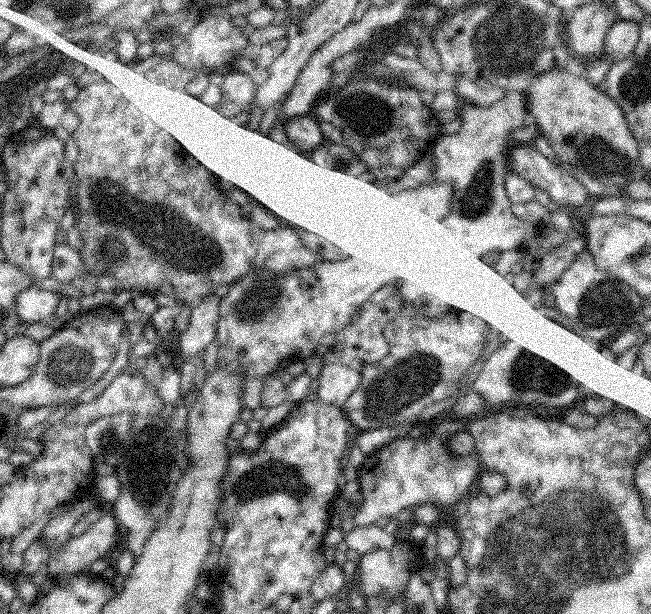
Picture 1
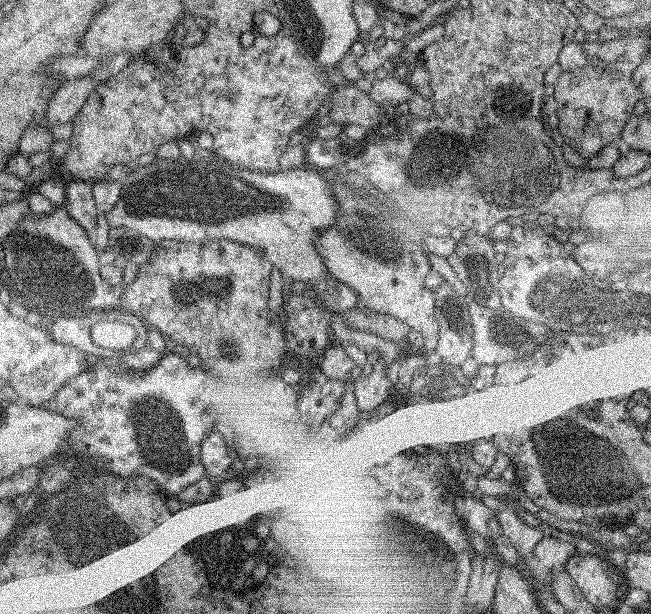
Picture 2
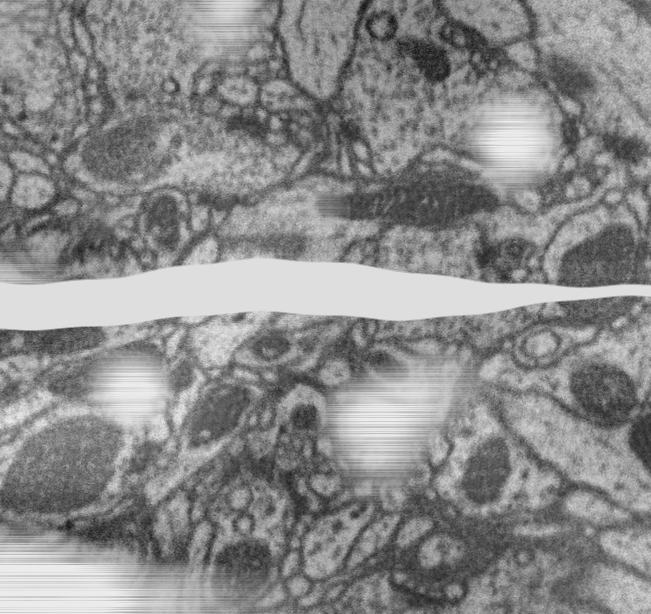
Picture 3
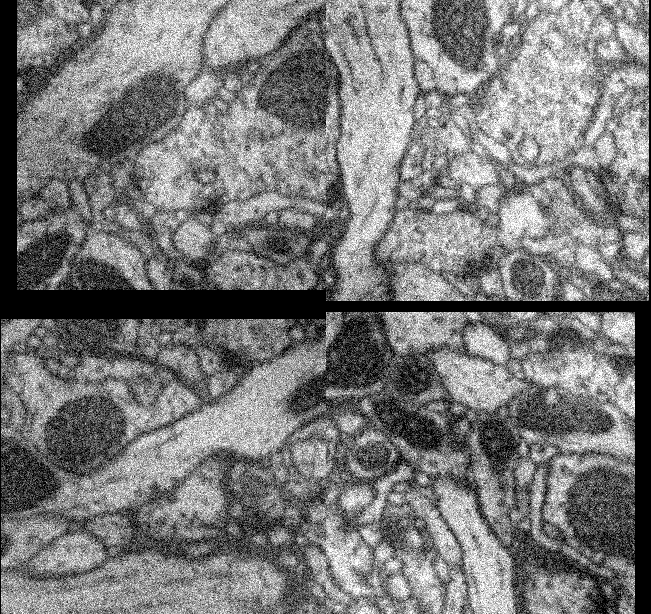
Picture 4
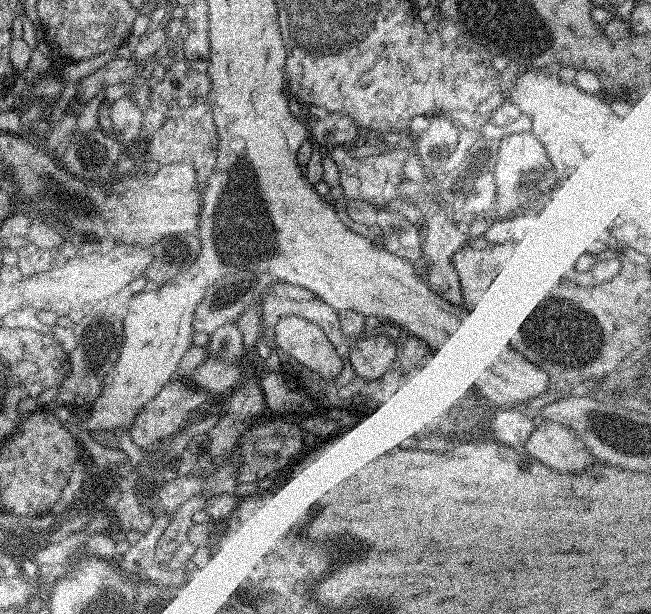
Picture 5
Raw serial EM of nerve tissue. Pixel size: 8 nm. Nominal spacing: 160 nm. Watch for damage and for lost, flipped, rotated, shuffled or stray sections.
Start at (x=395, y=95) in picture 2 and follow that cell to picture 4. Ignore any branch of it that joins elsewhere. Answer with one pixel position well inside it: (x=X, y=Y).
(x=468, y=167)

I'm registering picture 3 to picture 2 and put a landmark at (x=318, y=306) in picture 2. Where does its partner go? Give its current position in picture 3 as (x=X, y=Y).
(x=326, y=341)

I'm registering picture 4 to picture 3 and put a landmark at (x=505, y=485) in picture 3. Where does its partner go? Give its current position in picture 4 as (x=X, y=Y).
(x=181, y=517)

